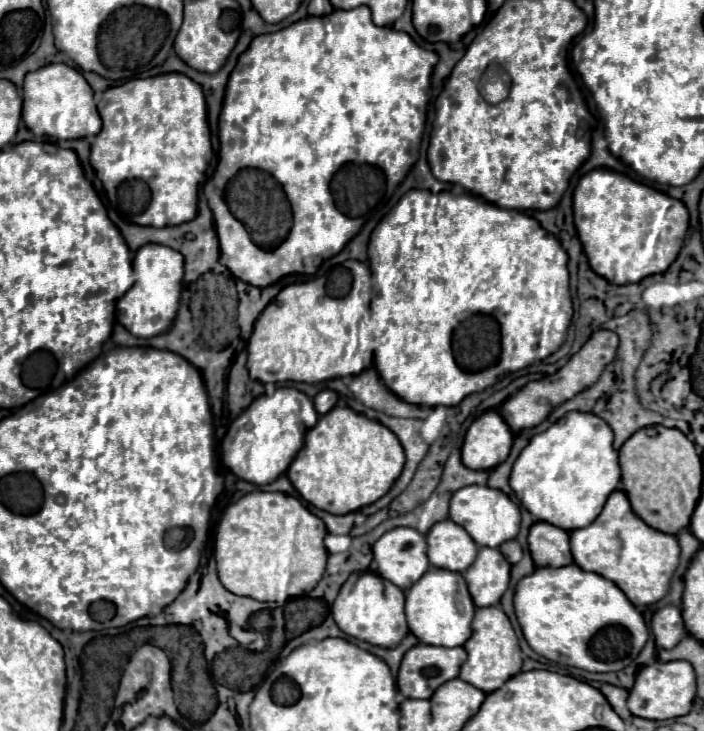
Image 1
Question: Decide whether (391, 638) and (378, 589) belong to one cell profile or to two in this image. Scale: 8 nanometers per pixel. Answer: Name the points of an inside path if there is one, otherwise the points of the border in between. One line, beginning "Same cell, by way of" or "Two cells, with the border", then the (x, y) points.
Same cell, by way of (383, 608)

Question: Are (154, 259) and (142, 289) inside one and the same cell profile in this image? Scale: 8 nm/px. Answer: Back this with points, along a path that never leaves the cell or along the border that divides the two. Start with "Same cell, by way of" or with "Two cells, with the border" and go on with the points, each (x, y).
Same cell, by way of (150, 278)

